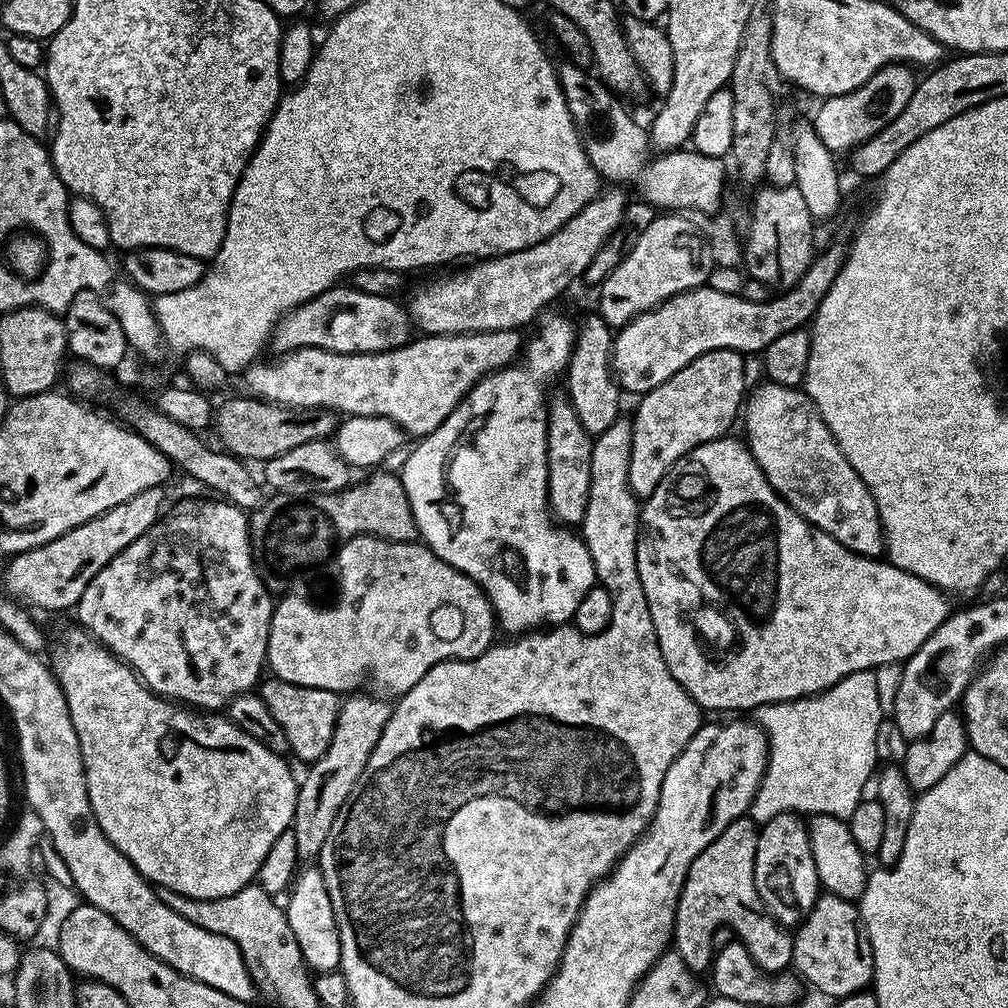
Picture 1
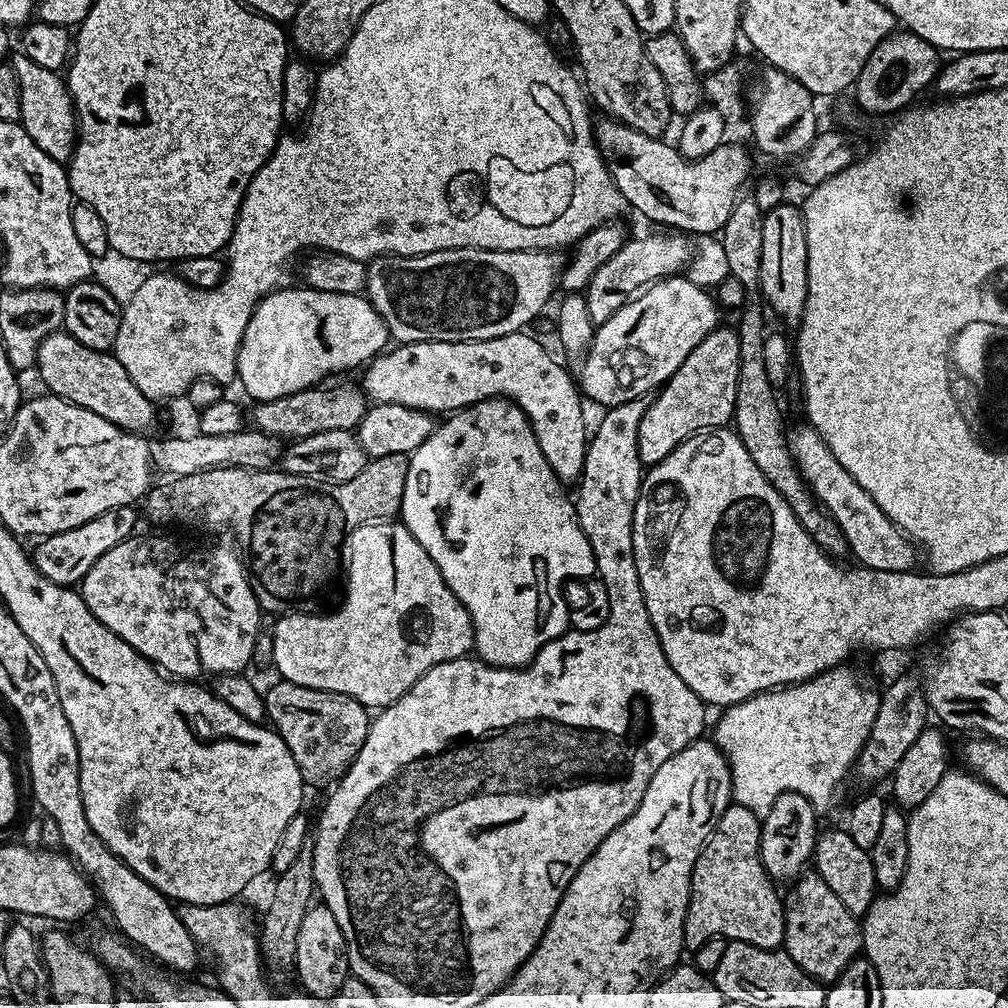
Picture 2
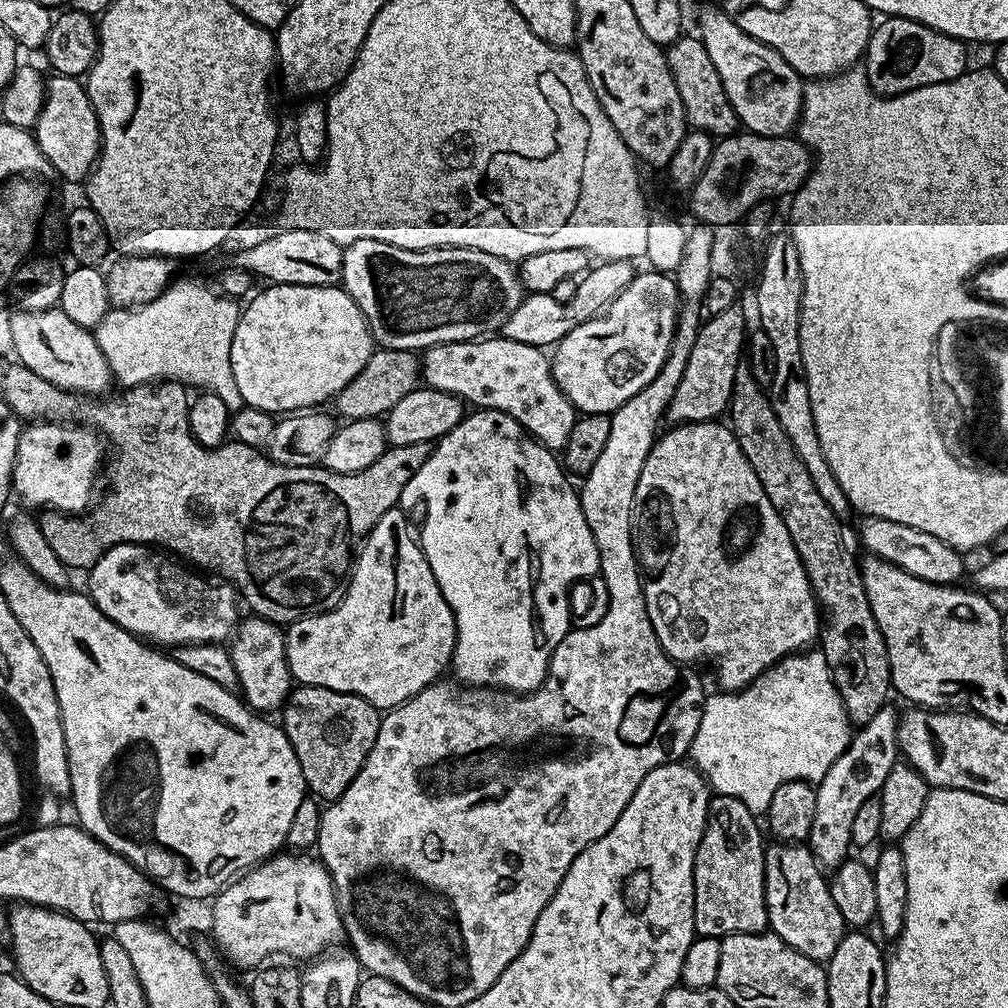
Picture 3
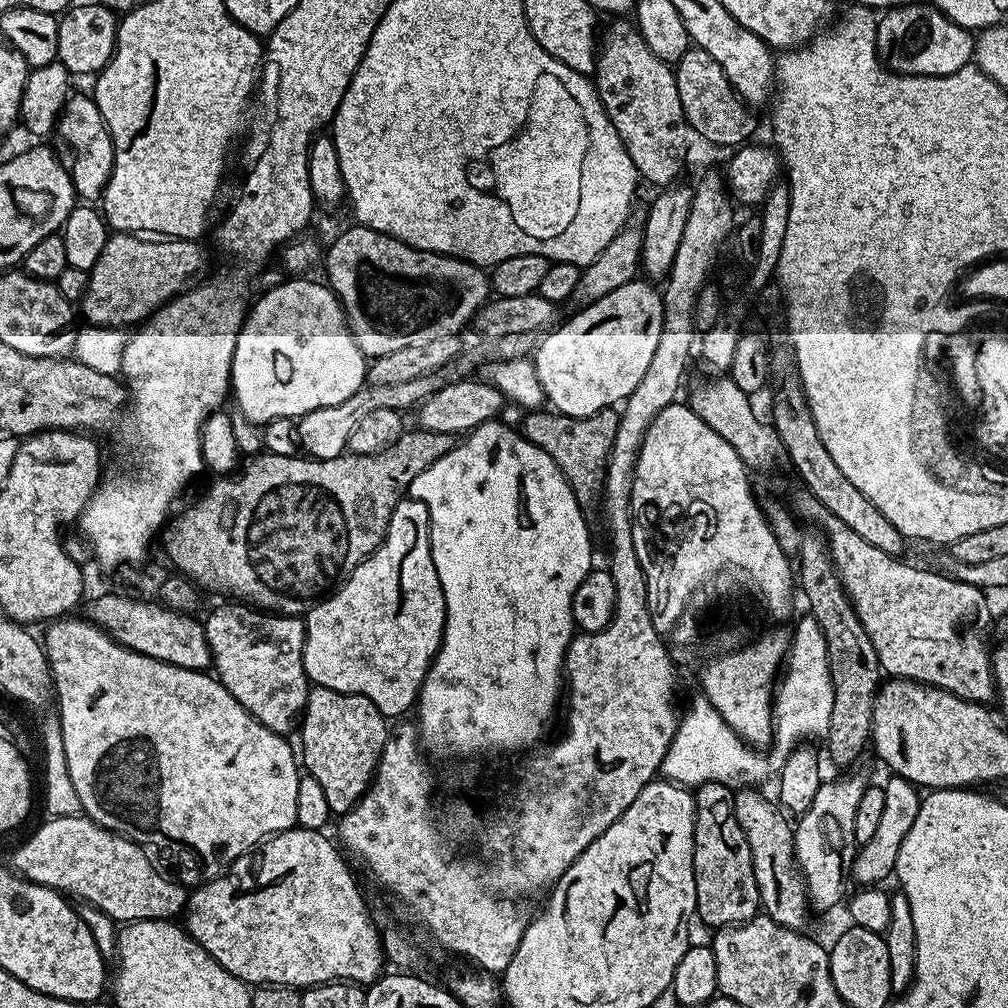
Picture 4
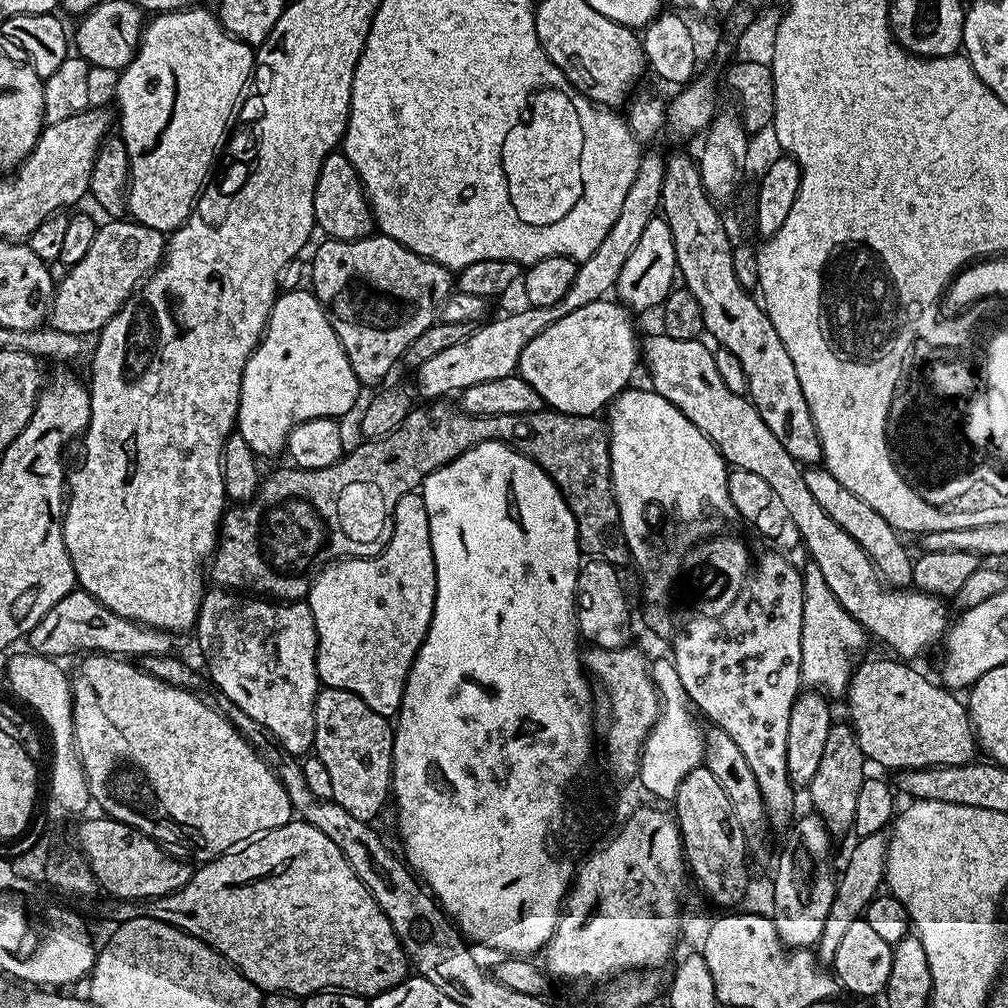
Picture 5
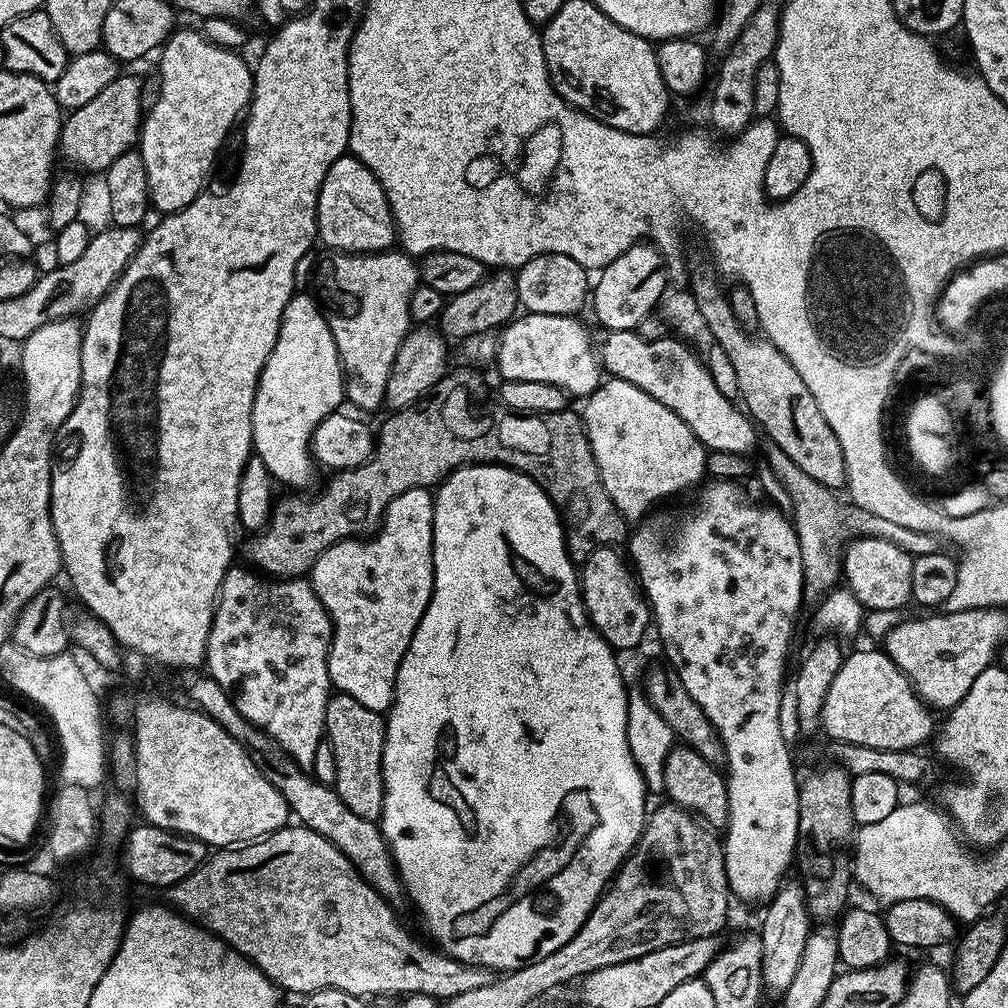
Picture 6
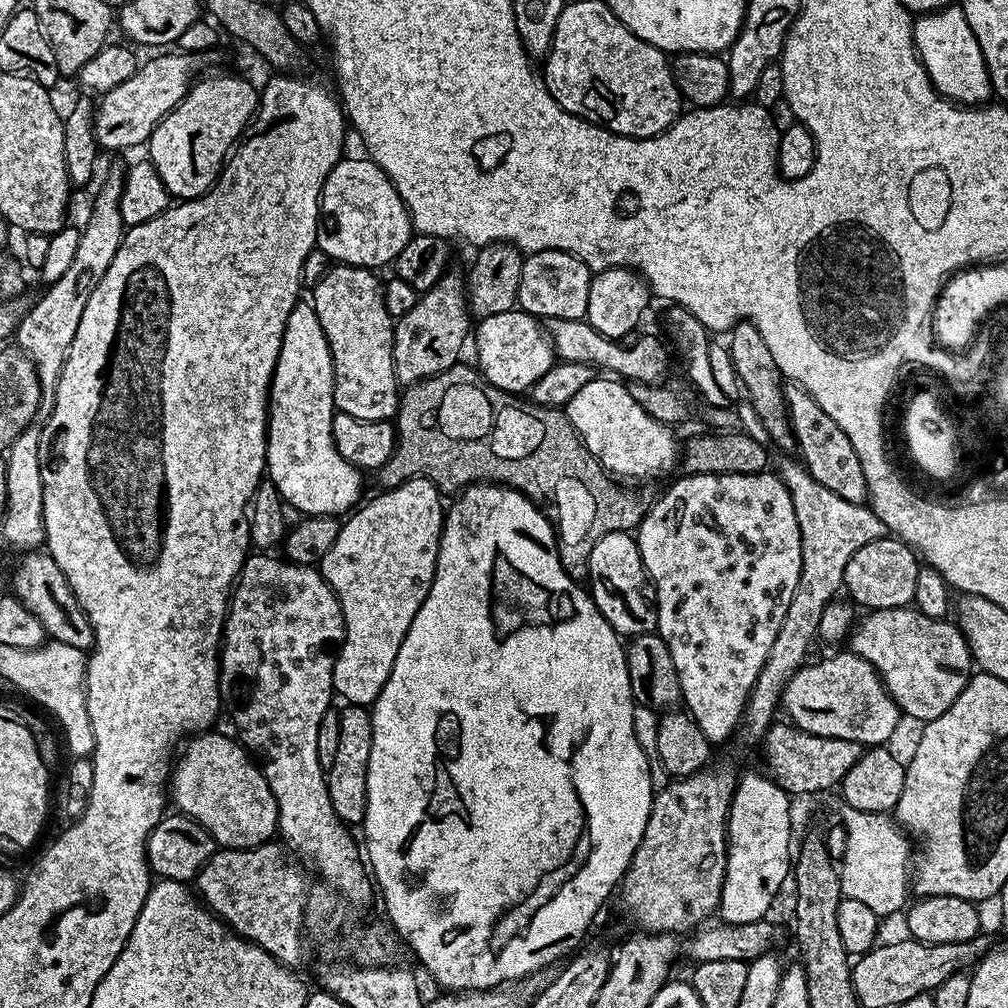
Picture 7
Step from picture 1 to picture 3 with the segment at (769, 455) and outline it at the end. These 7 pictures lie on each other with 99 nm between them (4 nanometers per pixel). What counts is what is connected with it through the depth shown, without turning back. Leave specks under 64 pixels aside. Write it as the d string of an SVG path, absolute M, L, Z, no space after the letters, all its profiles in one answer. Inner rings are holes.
M864 516L860 524L860 540L864 543L864 552L882 558L914 578L922 578L931 584L955 585L964 576L965 557L951 548L942 538L926 534L926 530L914 530L914 526L902 526L901 520L890 522L886 518Z

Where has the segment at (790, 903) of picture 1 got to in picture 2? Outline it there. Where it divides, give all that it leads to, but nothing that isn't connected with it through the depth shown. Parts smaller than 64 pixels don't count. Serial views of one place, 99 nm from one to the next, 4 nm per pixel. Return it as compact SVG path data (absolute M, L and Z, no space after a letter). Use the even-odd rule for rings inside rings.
M787 792L774 798L770 814L763 816L760 822L760 857L762 866L773 881L795 881L809 867L816 851L816 816L818 809L809 800L802 798L802 794Z

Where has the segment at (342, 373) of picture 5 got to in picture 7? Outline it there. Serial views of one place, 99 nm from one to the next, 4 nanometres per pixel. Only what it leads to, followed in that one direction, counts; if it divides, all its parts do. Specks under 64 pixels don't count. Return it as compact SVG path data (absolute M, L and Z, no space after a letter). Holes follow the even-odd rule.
M297 302L290 310L282 346L278 354L276 369L272 375L270 389L270 411L268 414L268 462L267 479L280 492L284 502L296 506L305 517L339 517L339 512L347 513L361 503L360 491L364 488L361 469L355 468L334 446L332 437L332 417L336 412L334 402L334 374L332 373L332 355L318 322L318 314L311 303Z

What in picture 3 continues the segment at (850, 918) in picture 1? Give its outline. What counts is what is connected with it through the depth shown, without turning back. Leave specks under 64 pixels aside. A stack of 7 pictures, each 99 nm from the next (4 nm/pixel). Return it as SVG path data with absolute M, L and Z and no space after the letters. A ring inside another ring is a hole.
M772 842L764 851L764 885L769 929L792 949L826 962L848 925L834 903L831 885L811 849L803 843Z

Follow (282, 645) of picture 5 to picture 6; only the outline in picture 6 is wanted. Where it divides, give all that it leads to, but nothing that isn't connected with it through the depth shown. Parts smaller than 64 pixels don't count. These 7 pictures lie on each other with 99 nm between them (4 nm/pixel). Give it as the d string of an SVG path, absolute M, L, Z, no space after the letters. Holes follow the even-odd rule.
M233 566L229 568L228 573L222 578L220 583L220 594L216 602L216 610L212 613L212 625L210 626L210 634L208 635L208 650L206 653L206 672L207 675L214 677L218 682L218 686L222 686L224 691L232 697L234 706L242 714L242 718L249 720L255 728L261 728L269 738L276 743L277 748L284 753L285 756L290 757L294 763L301 766L311 766L314 762L314 754L318 754L318 746L320 745L321 740L325 739L324 734L324 719L326 718L326 706L328 705L328 698L330 695L330 689L332 688L332 679L328 677L328 650L332 647L332 618L328 615L328 611L322 602L318 598L318 594L312 588L311 579L308 578L269 578L259 571L253 570L251 567L245 566L245 568L239 568L239 566Z

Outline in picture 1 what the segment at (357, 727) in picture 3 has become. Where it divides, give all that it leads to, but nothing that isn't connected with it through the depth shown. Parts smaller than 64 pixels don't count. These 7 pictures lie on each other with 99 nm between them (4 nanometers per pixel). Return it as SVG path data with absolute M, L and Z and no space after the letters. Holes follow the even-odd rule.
M268 678L259 685L258 695L266 702L266 710L274 714L274 722L283 730L288 739L287 751L293 752L303 762L322 758L334 738L336 719L340 713L341 697L330 690L298 686L294 682Z

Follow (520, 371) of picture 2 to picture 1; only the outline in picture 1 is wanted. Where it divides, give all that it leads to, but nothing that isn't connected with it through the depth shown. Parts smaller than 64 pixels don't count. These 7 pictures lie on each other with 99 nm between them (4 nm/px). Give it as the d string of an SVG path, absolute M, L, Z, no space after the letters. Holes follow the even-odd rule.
M507 328L506 330L494 330L493 332L465 332L463 336L429 336L421 335L421 340L416 338L409 339L407 344L403 344L400 348L388 348L385 352L331 352L330 350L322 350L321 348L296 348L293 352L285 352L273 364L260 364L261 362L253 362L245 367L242 373L244 379L243 391L247 393L251 399L263 400L266 404L285 404L291 408L327 408L337 414L344 416L381 416L382 418L390 418L396 425L405 432L409 437L423 438L428 436L438 426L442 426L442 422L452 413L460 404L460 400L466 395L475 384L488 376L492 372L497 372L500 368L507 368L521 355L522 352L522 336L519 331ZM564 394L553 395L548 402L548 506L561 526L583 525L590 498L592 442L593 437L574 414L572 401Z

